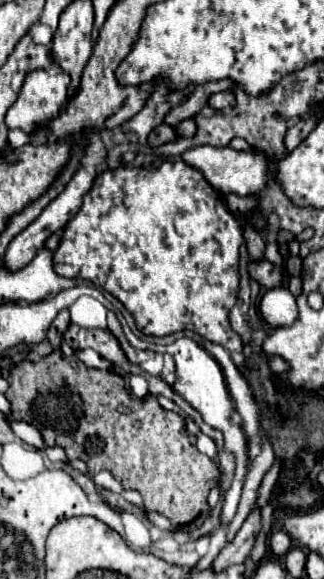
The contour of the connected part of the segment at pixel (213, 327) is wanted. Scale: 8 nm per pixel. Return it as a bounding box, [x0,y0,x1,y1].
[54,160,246,352]

